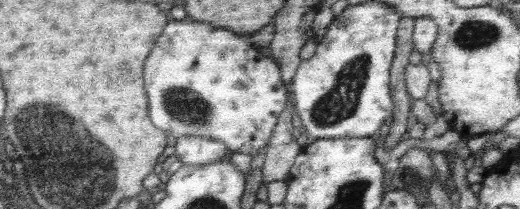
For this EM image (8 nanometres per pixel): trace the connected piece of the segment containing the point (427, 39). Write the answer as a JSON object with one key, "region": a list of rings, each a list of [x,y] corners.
{"region":[[[429,16],[415,17],[414,36],[412,36],[412,44],[415,50],[422,54],[422,62],[424,67],[432,73],[432,82],[440,84],[441,72],[438,63],[432,59],[432,46],[436,41],[438,34],[438,26],[436,22]]]}

